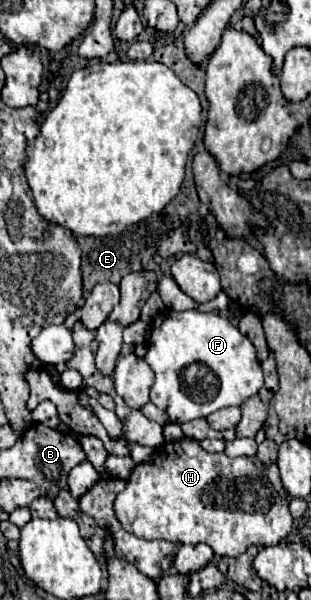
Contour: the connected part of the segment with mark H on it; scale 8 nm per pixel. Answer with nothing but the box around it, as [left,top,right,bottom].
[113,438,293,558]

